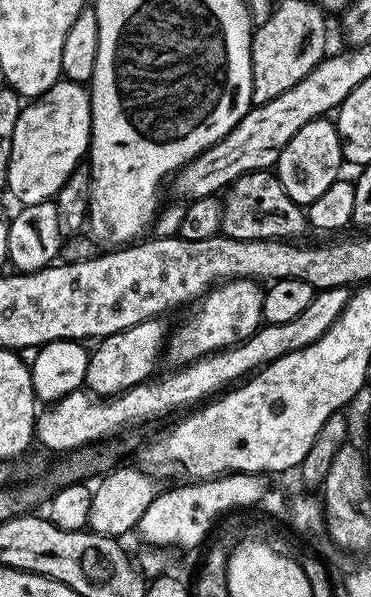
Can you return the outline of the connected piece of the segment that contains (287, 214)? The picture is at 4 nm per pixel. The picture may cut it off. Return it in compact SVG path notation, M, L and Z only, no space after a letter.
M273 170L253 171L241 175L230 184L221 196L222 229L221 234L236 241L264 241L265 239L301 240L301 235L308 231L305 210L284 193L277 174Z

